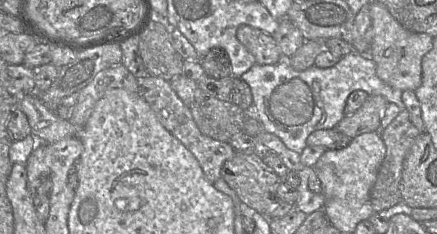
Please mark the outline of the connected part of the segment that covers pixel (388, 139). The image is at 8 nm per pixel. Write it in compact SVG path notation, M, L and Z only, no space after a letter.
M406 108L381 132L386 147L384 160L370 191L374 213L402 202L400 181L404 160L420 132L412 124Z

